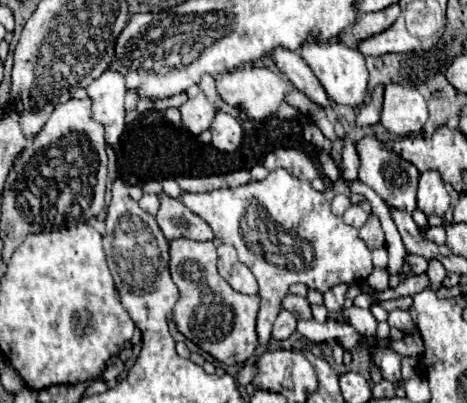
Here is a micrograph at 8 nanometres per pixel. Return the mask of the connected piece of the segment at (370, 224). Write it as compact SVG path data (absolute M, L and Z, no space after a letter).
M370 215L370 219L366 221L366 225L360 227L360 239L370 249L376 249L376 247L382 247L384 245L384 231L382 231L380 221L378 221L376 215Z

